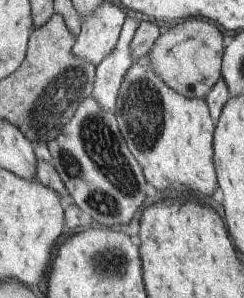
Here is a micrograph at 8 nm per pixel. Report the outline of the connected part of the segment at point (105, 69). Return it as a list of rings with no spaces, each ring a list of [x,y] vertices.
[[[134,16],[127,18],[115,50],[97,68],[97,79],[92,95],[107,111],[114,114],[118,108],[118,97],[124,77],[135,62],[132,43],[140,23],[141,21]]]

